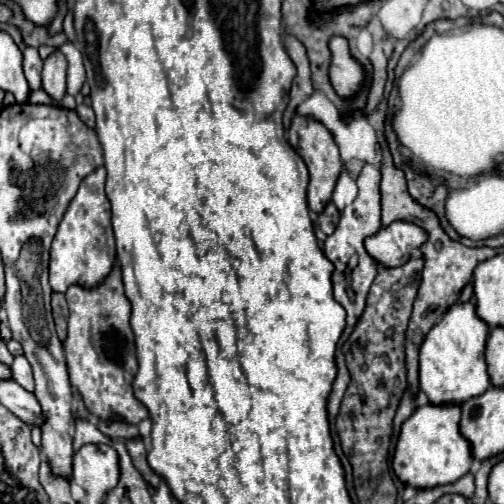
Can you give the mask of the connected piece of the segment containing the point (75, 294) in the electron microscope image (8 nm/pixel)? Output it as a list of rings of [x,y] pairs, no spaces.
[[[116,266],[112,276],[108,276],[100,288],[68,288],[66,300],[70,306],[68,338],[64,342],[66,364],[70,384],[80,392],[86,410],[100,420],[122,420],[128,424],[138,424],[142,418],[148,418],[146,406],[134,398],[132,392],[132,380],[138,364],[134,334],[130,328],[130,302],[124,294],[120,268]]]

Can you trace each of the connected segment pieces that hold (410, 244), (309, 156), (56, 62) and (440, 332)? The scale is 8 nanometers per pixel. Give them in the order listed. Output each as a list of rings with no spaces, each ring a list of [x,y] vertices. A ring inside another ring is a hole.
[[[392,222],[386,228],[380,228],[374,236],[364,240],[364,246],[376,262],[384,266],[402,266],[410,260],[410,250],[420,248],[428,240],[428,234],[424,228],[412,224],[412,222]]]
[[[294,116],[292,124],[290,124],[290,130],[288,130],[288,142],[302,156],[302,160],[306,162],[308,172],[310,172],[308,206],[314,212],[322,212],[324,206],[330,202],[332,190],[334,190],[336,180],[340,176],[340,170],[342,170],[342,160],[340,160],[340,154],[338,154],[338,146],[334,142],[334,136],[332,136],[332,132],[322,122],[314,120],[310,116]]]
[[[56,50],[44,60],[42,90],[56,102],[60,102],[66,96],[66,70],[68,70],[68,60],[60,50]]]
[[[456,302],[420,346],[420,390],[436,404],[444,404],[444,400],[460,400],[462,404],[468,396],[480,396],[490,386],[484,358],[488,332],[490,326],[476,314],[474,302]]]

